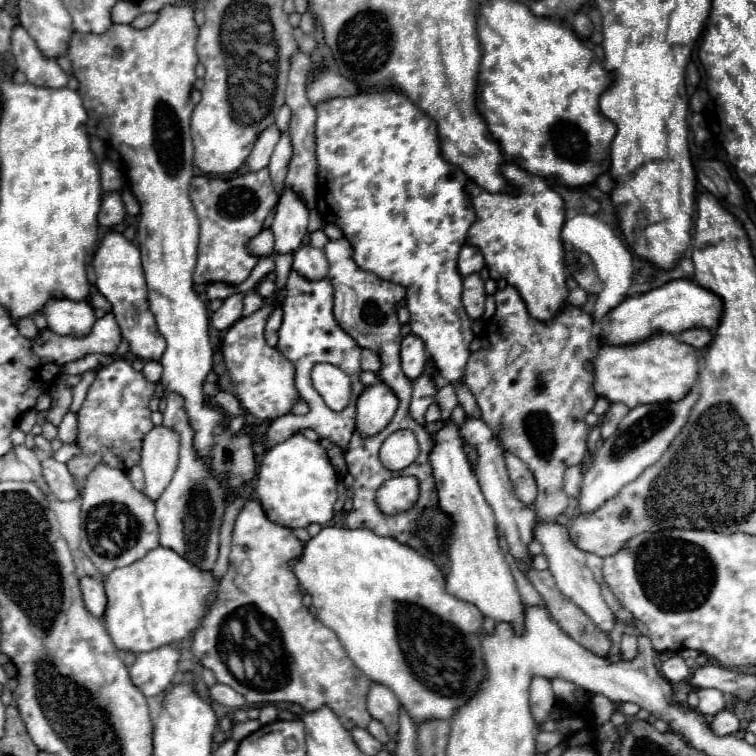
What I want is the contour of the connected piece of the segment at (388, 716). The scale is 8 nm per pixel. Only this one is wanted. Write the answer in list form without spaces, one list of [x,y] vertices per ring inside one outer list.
[[[373,684],[373,686],[371,686],[371,692],[369,692],[369,696],[367,696],[369,714],[371,714],[375,720],[379,720],[379,722],[385,724],[385,728],[387,728],[387,732],[389,732],[391,738],[397,736],[399,706],[401,706],[401,704],[399,704],[397,696],[395,696],[389,688],[385,688],[385,686],[381,686],[381,684]]]

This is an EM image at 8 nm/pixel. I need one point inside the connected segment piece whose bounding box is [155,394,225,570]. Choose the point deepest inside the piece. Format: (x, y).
(190, 510)

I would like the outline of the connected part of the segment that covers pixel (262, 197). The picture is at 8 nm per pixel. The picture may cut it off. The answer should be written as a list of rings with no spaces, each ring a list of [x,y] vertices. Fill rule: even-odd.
[[[269,170],[247,172],[235,178],[209,178],[193,176],[191,180],[191,202],[199,218],[199,258],[193,282],[211,284],[225,282],[237,286],[247,280],[253,266],[259,262],[249,256],[247,242],[257,236],[263,228],[263,220],[269,210],[279,202],[279,192],[275,192]]]

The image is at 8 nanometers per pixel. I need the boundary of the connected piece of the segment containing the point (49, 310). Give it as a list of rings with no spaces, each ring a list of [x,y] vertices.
[[[49,300],[45,306],[47,326],[59,336],[87,336],[95,324],[95,312],[87,302]]]

